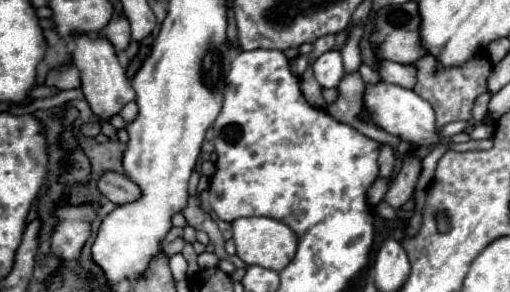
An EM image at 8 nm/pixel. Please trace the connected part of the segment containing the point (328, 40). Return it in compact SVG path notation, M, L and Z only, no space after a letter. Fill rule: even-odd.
M323 35L323 37L319 37L319 39L313 43L311 57L313 57L313 59L317 59L317 57L319 57L319 55L323 55L325 51L333 49L333 45L335 45L335 37L333 37L333 35Z

